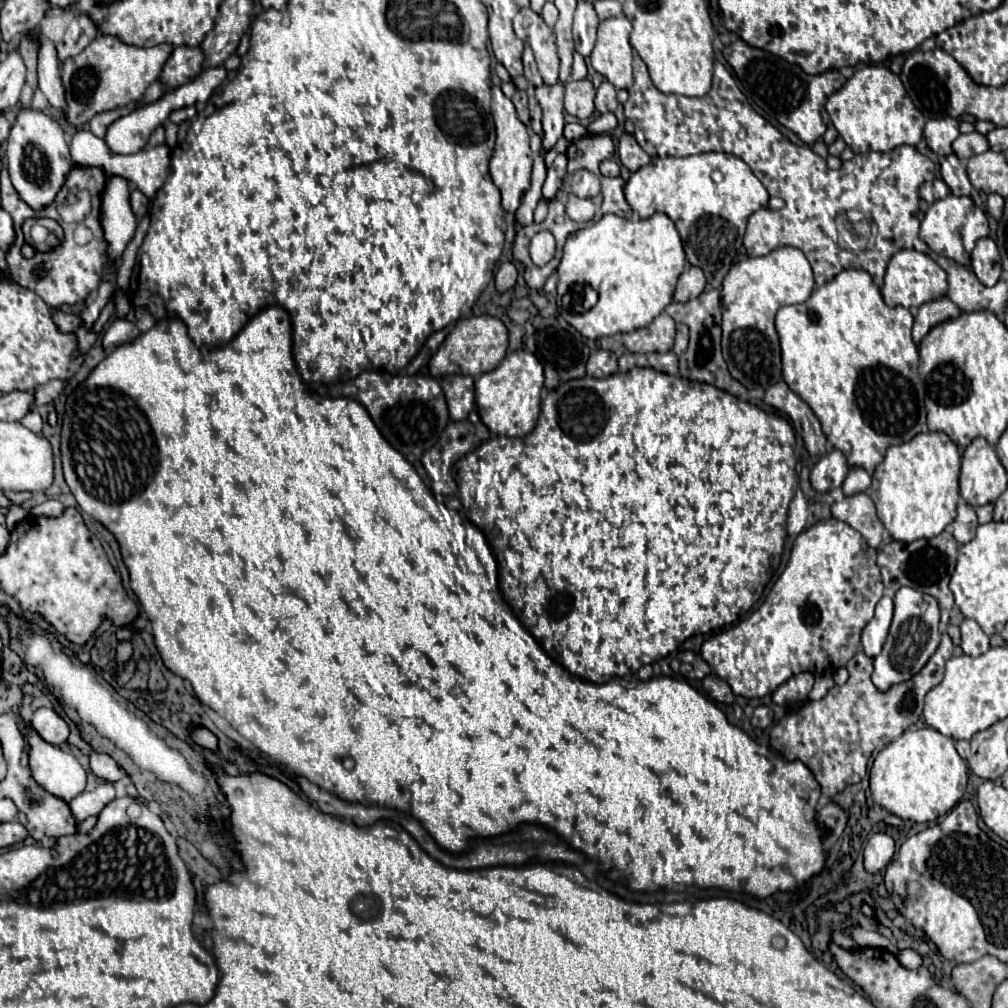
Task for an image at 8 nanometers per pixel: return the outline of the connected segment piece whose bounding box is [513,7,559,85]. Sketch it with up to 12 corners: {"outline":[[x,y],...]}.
{"outline":[[531,7],[513,21],[519,39],[531,45],[543,81],[559,73],[553,29]]}

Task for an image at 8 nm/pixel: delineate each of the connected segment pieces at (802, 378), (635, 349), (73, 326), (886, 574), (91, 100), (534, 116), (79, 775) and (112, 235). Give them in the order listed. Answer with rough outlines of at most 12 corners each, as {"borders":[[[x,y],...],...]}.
{"borders":[[[843,269],[775,327],[851,467],[925,431],[913,315]],[[661,313],[647,327],[623,333],[631,353],[665,353],[675,321]],[[53,309],[51,317],[61,331],[77,331],[79,315]],[[949,531],[879,549],[883,585],[939,601],[941,625],[965,617],[949,589],[959,543]],[[97,35],[61,65],[67,121],[143,97],[171,43]],[[529,97],[531,129],[541,133],[541,107],[535,97]],[[31,727],[33,777],[67,803],[87,775],[73,753],[47,745]],[[107,181],[101,225],[109,261],[121,257],[137,227],[129,205],[129,183]]]}

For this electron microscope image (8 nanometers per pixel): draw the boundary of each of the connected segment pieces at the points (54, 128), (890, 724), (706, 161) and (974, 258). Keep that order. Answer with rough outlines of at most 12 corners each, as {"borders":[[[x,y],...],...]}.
{"borders":[[[17,107],[11,183],[33,209],[53,203],[73,165],[61,125]],[[951,637],[911,681],[879,693],[873,659],[771,727],[771,747],[803,761],[823,795],[865,777],[943,681]],[[739,157],[653,159],[623,193],[665,213],[687,261],[735,261],[767,189]],[[983,237],[971,253],[971,269],[991,287],[1001,277],[999,251]]]}

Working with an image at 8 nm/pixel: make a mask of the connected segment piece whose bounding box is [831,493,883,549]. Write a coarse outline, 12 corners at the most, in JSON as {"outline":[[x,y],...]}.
{"outline":[[869,495],[833,503],[835,519],[859,531],[867,545],[881,545],[883,523]]}

